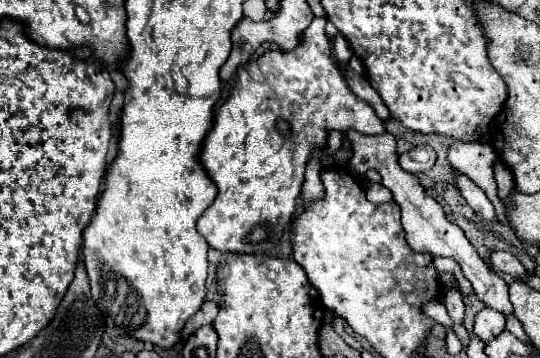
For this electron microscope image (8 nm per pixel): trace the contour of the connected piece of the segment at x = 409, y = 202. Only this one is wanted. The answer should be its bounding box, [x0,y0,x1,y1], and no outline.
[345,130,513,314]

